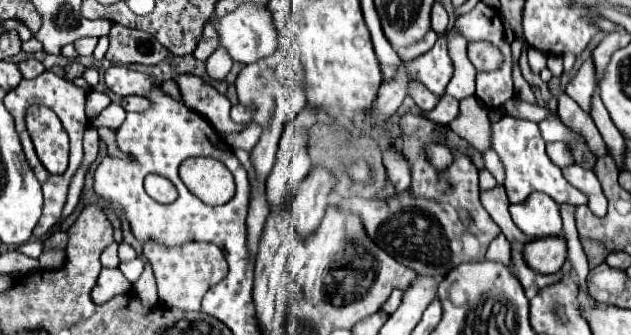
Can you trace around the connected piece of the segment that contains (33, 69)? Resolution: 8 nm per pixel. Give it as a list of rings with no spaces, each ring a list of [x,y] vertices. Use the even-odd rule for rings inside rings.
[[[37,59],[21,61],[21,63],[19,63],[19,69],[21,69],[21,73],[23,73],[23,77],[25,77],[25,79],[33,79],[33,77],[37,77],[37,75],[41,75],[41,73],[45,71],[43,63],[41,63],[41,61],[37,61]]]

